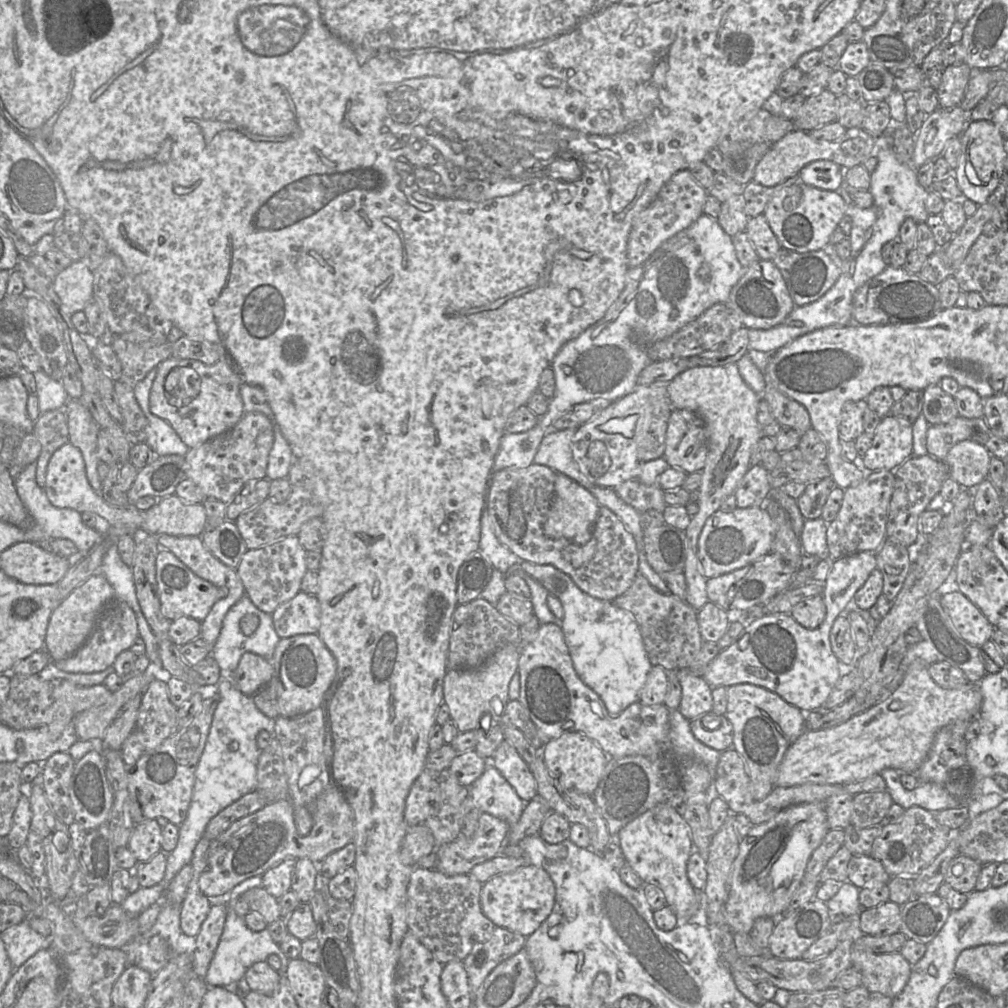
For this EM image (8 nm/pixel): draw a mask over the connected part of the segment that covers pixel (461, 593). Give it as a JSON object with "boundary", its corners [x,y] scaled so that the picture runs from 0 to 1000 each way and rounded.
{"boundary":[[[475,547],[465,550],[454,566],[454,598],[462,599],[474,593],[486,577],[489,565]]]}

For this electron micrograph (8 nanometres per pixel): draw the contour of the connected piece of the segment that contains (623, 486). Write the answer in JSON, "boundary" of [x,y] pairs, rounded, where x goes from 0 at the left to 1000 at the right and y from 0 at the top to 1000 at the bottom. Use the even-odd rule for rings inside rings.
{"boundary":[[[633,475],[618,478],[611,482],[609,487],[619,498],[635,509],[643,506],[652,506],[658,509],[662,502],[658,485],[653,481],[640,481]]]}

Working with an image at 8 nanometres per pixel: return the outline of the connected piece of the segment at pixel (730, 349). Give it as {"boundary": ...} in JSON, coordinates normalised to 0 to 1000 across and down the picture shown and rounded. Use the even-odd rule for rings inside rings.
{"boundary":[[[736,324],[712,343],[688,354],[684,354],[685,365],[694,363],[719,363],[730,360],[743,347],[742,325]]]}

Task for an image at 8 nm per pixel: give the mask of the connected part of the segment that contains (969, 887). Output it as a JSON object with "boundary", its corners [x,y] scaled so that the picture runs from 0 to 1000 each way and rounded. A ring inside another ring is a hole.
{"boundary":[[[950,848],[941,857],[938,876],[941,877],[946,883],[961,888],[967,882],[974,860],[967,853]]]}

